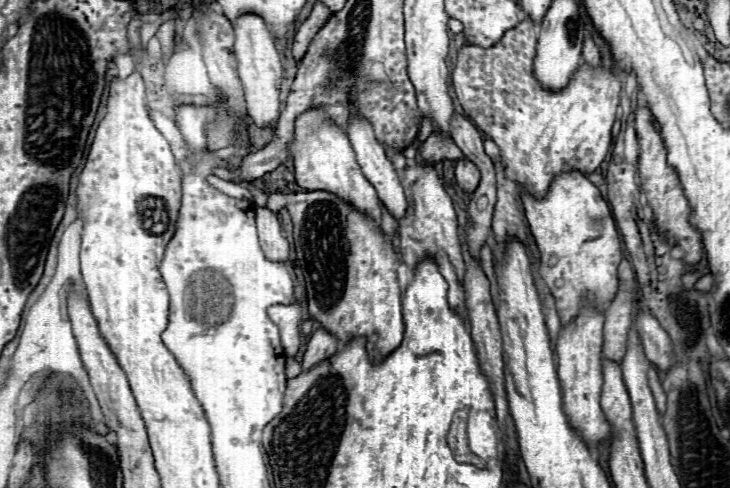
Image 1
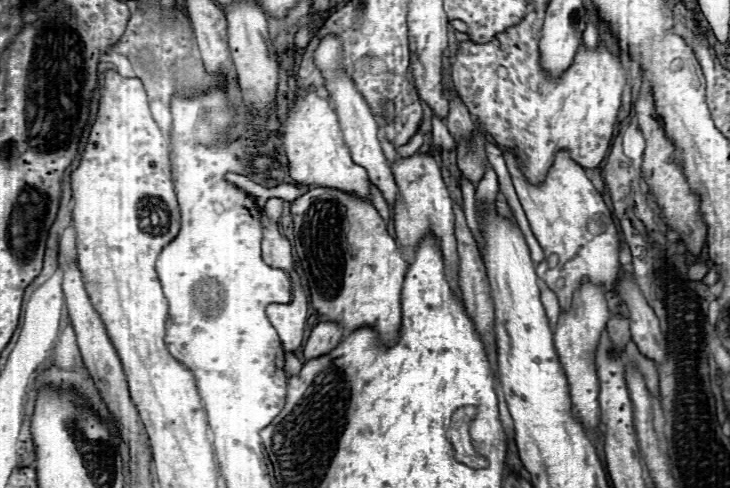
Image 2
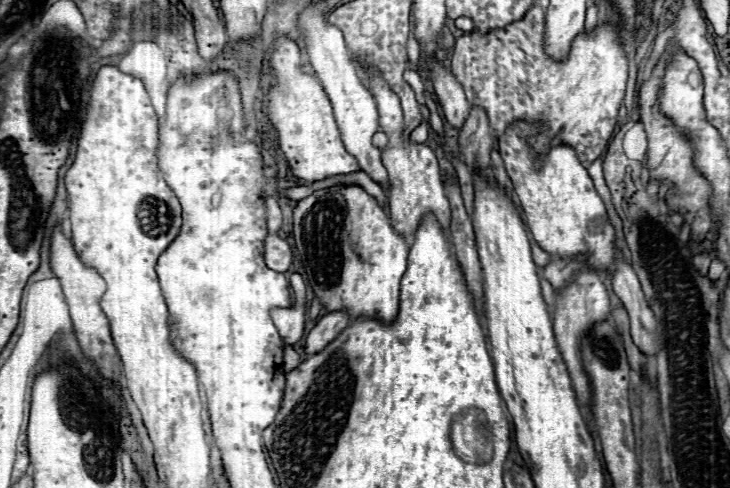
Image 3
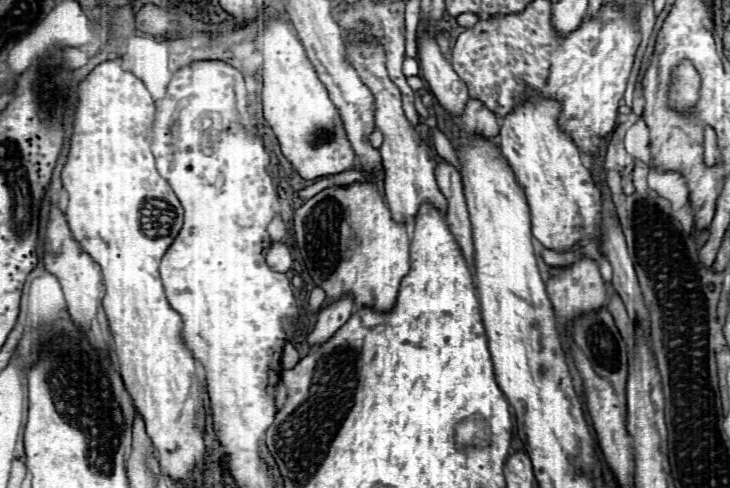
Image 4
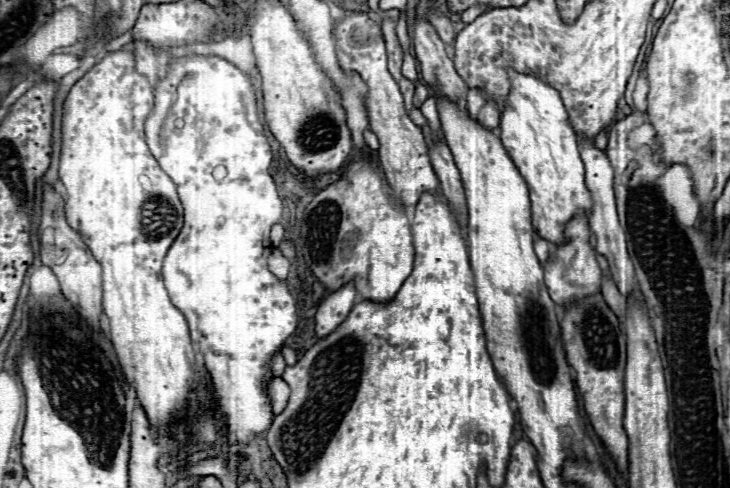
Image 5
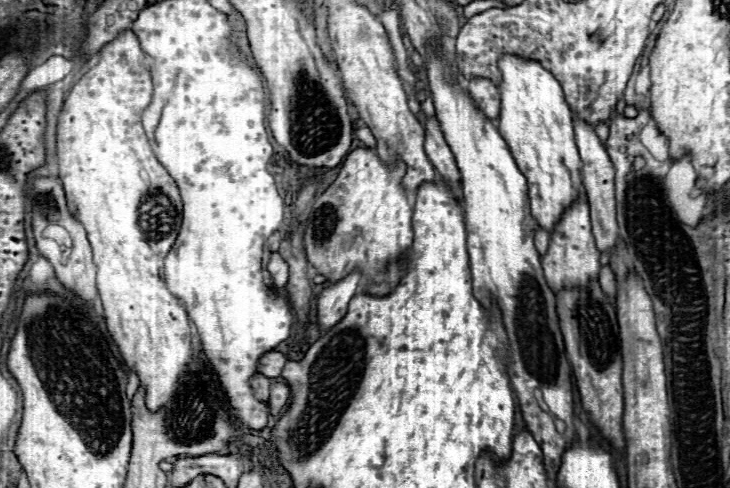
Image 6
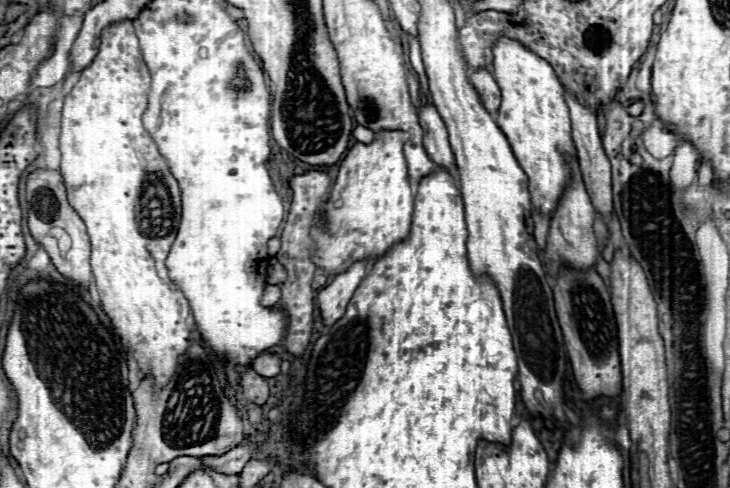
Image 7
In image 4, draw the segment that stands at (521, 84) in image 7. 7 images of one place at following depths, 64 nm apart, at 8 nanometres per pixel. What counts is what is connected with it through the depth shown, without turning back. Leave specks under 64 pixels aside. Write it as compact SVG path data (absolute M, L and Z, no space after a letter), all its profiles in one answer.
M526 86L524 92L526 98L504 116L498 142L504 158L524 188L530 206L532 236L540 240L544 248L564 252L594 236L600 238L600 192L590 178L590 170L580 160L578 146L558 126L562 104L542 96L530 86Z

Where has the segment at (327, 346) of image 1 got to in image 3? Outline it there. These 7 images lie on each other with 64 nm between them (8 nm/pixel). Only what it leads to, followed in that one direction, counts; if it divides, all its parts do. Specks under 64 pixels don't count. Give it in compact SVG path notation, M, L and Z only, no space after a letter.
M344 310L324 314L318 320L318 324L310 330L310 334L306 336L306 354L312 356L324 350L348 324L350 324L350 318L348 318L348 312Z

